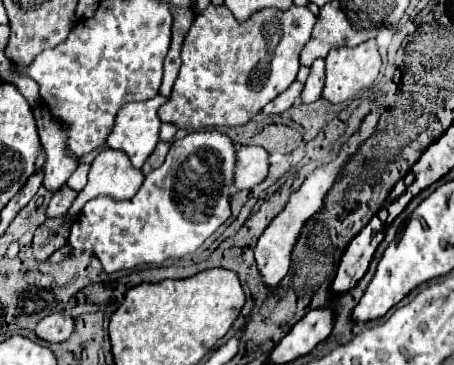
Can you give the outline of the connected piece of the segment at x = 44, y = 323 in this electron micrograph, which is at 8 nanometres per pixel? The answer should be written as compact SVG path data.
M61 312L53 316L45 316L41 322L37 322L33 332L39 340L49 344L65 342L65 338L69 338L69 334L73 332L73 318L65 318Z

